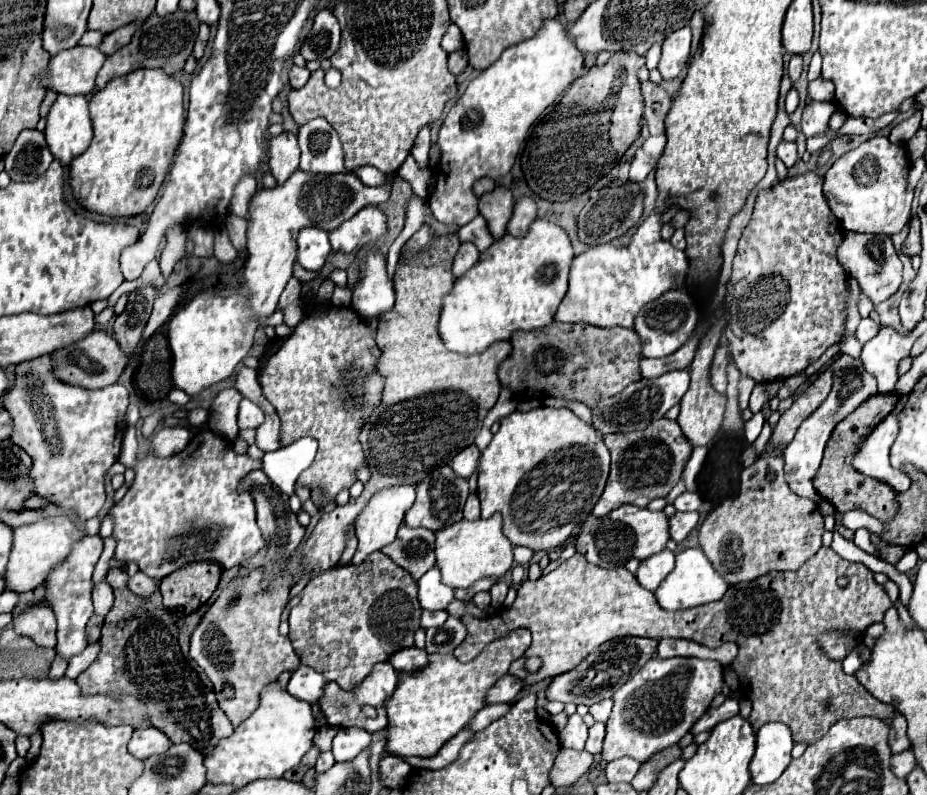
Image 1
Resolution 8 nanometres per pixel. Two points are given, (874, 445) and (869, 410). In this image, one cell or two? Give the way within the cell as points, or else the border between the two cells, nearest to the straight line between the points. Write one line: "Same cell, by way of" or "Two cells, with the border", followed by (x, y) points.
Two cells, with the border (892, 412), (865, 438), (863, 445), (853, 458), (852, 465), (857, 472), (869, 476), (869, 478), (880, 480), (898, 493)

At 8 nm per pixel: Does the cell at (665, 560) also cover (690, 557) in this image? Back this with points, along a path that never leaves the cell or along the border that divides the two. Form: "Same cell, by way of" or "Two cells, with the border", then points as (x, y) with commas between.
Two cells, with the border (653, 592), (675, 567), (676, 555)

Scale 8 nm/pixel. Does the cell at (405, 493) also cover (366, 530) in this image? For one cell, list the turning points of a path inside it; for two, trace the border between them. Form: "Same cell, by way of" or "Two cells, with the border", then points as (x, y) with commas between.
Same cell, by way of (381, 508)

